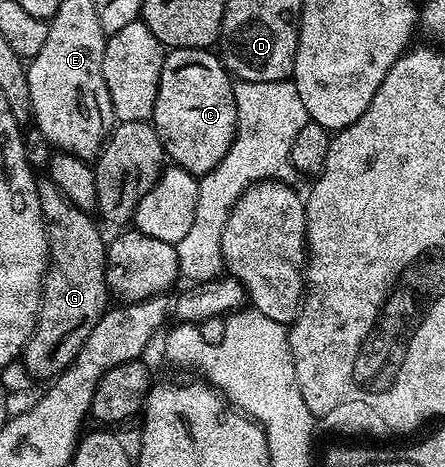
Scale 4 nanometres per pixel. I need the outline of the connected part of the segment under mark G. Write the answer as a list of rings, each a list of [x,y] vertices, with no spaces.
[[[47,176],[37,181],[38,196],[48,229],[48,270],[40,297],[40,315],[34,332],[24,346],[22,361],[33,379],[55,380],[76,359],[86,336],[110,306],[108,281],[104,275],[106,238],[96,227],[97,219],[89,211],[71,202]]]

